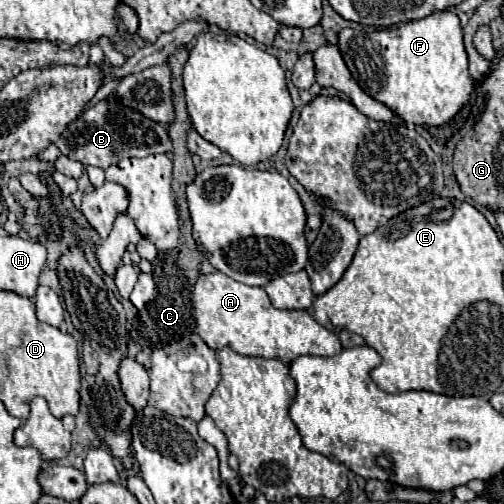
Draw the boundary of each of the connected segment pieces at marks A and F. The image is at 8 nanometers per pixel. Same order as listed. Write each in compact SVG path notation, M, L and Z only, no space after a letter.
M221 272L201 274L193 286L193 316L197 334L213 350L225 346L243 356L279 358L289 364L297 356L335 356L341 352L337 334L313 320L307 310L279 310L259 286L247 286Z
M439 10L421 20L405 22L387 30L343 28L339 32L337 46L361 90L367 92L377 102L391 108L405 122L425 126L447 124L461 110L461 106L467 104L473 92L473 80L467 70L467 52L463 46L463 30L457 14L451 10Z

